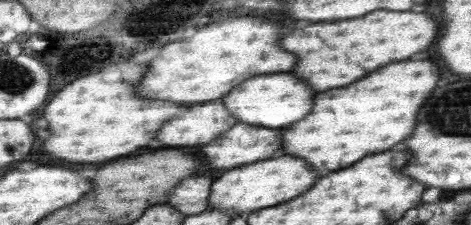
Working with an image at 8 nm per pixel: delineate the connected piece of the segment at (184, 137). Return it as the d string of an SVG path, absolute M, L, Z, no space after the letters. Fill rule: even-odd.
M222 100L195 104L181 110L173 121L169 121L169 125L165 125L165 129L161 129L161 133L157 133L153 149L202 146L233 124L237 123Z

